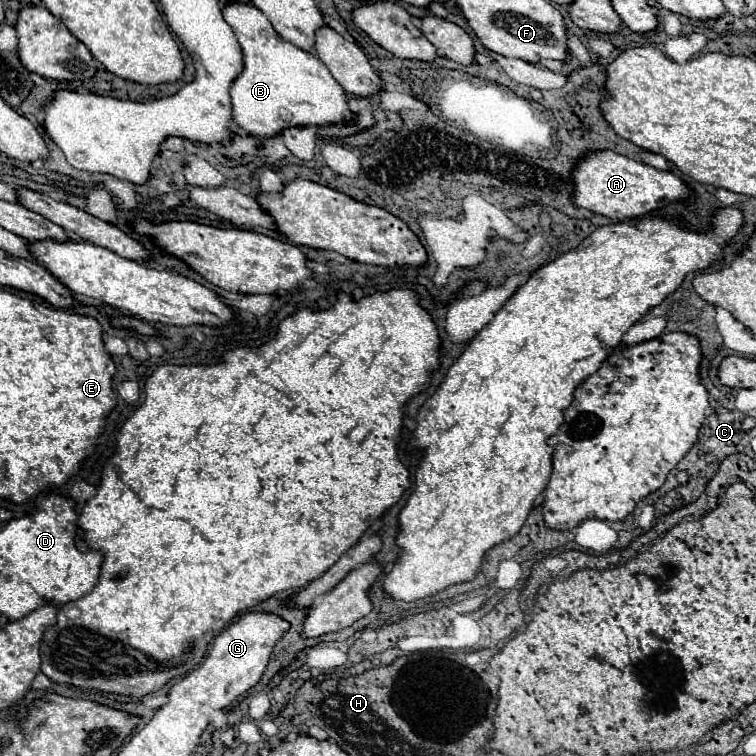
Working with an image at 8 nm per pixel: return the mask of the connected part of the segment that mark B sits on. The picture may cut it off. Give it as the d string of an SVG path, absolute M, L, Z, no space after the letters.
M229 4L223 8L225 22L233 28L241 48L245 68L239 78L231 86L233 98L233 120L251 136L259 138L273 138L273 134L281 134L289 126L327 126L327 124L353 124L353 112L347 104L345 90L339 82L331 76L329 68L311 52L305 52L291 42L283 40L267 20L267 16L249 4Z

